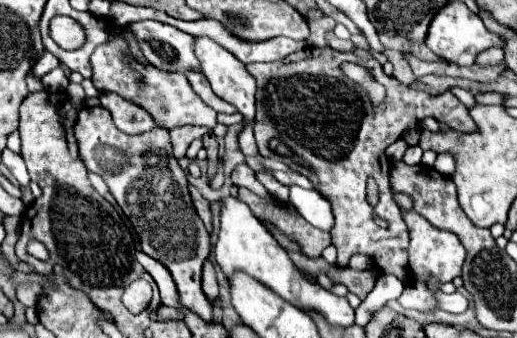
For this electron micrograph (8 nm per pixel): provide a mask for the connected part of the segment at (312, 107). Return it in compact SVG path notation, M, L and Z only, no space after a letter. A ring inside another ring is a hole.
M306 46L300 52L294 52L286 56L284 60L276 62L266 62L266 64L246 64L248 72L256 78L256 120L254 120L254 136L256 136L256 146L262 156L274 158L290 166L294 172L306 176L312 186L328 198L334 214L334 228L330 230L332 234L332 244L338 250L338 266L348 266L348 260L352 254L362 252L368 254L374 260L374 266L382 270L384 274L394 274L400 278L404 284L410 282L410 268L408 268L408 228L402 220L400 208L396 206L390 190L390 170L392 163L384 156L384 150L396 142L402 132L408 126L418 126L422 118L432 116L440 124L448 124L448 128L458 130L458 132L476 132L476 124L468 112L468 108L452 94L444 92L440 96L430 96L428 92L414 90L410 86L400 84L396 78L390 78L382 72L382 66L378 60L372 58L368 50L354 48L352 52L338 52L332 48L314 48ZM352 62L364 66L374 80L378 80L386 88L386 98L374 106L368 92L348 80L342 72L342 64ZM368 180L374 180L378 186L378 196L376 202L372 204L368 200ZM372 216L380 216L388 222L388 228L380 228Z

